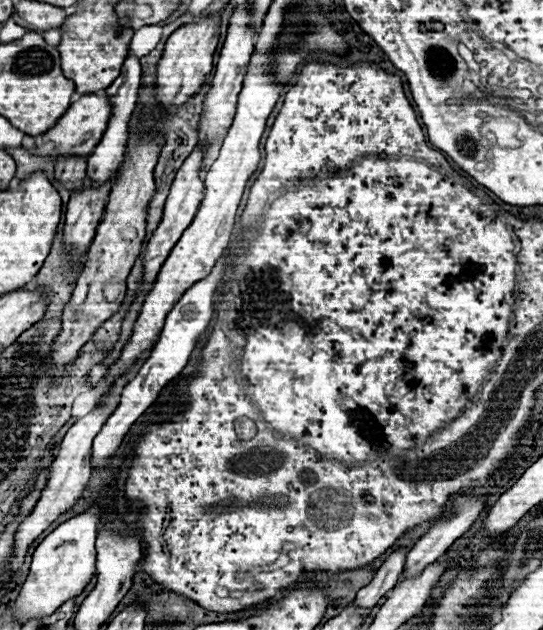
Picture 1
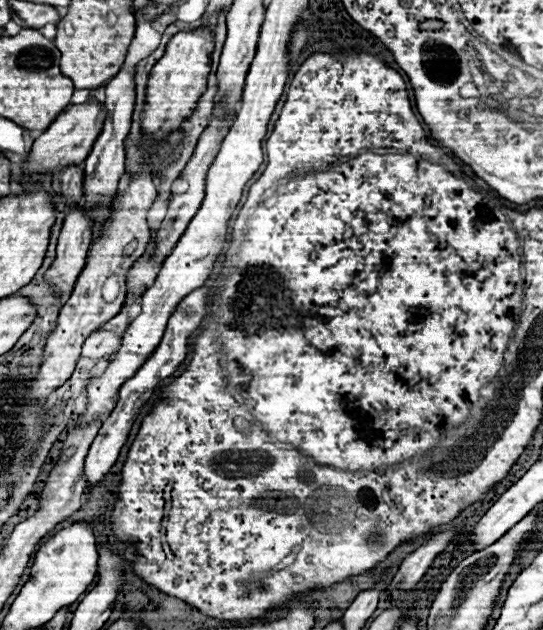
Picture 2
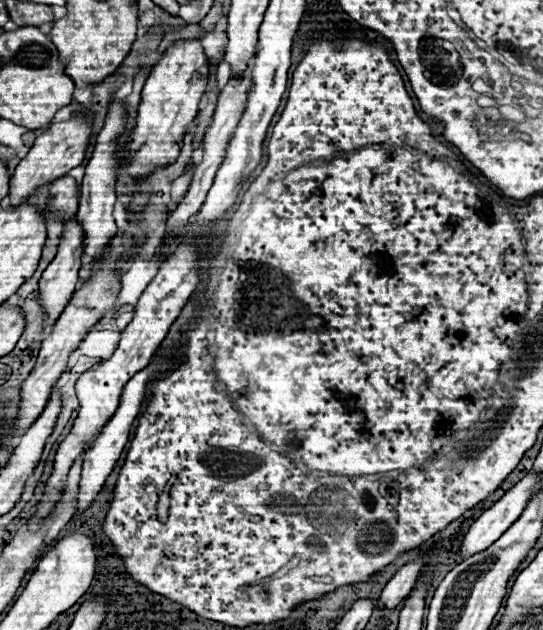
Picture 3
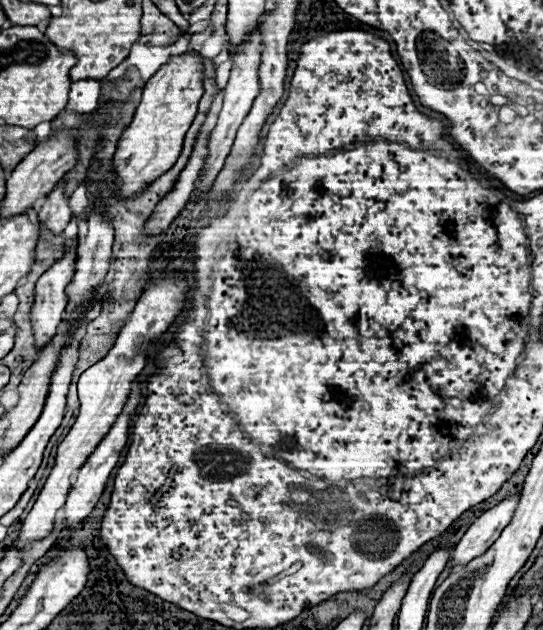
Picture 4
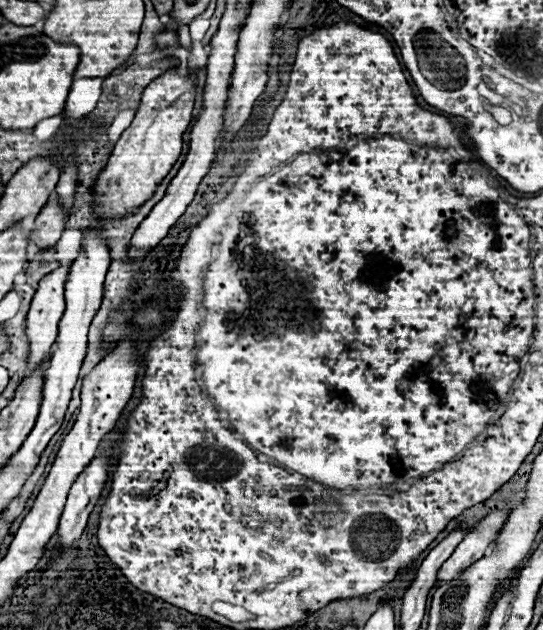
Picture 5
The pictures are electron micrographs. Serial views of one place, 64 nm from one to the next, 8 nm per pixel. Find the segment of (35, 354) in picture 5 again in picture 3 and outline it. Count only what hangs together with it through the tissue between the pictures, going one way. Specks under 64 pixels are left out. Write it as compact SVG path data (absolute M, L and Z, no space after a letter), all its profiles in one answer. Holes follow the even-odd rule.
M70 218L64 222L64 232L62 232L62 238L58 244L58 254L40 278L40 294L42 294L42 306L46 310L46 324L48 326L52 326L56 322L56 318L60 316L60 312L64 310L68 300L72 298L72 292L76 290L78 270L82 268L82 256L84 256L84 238L86 238L86 234L76 218Z

